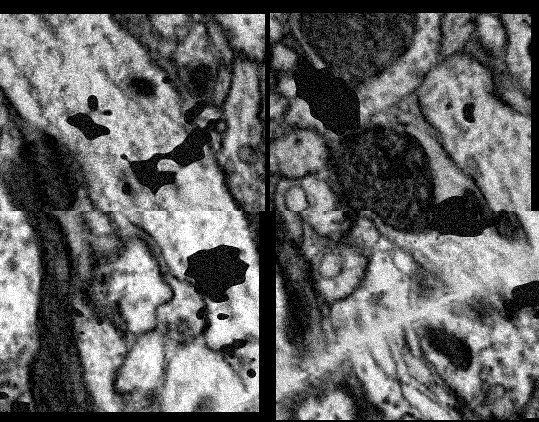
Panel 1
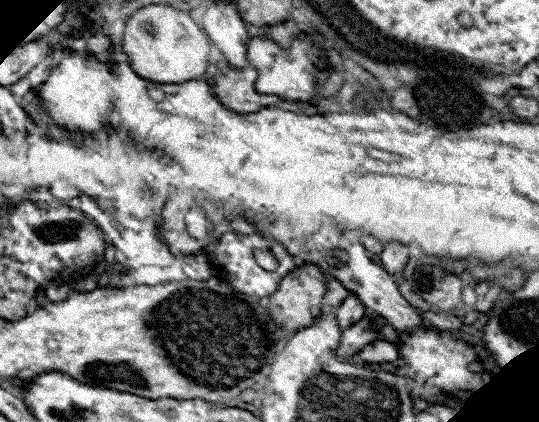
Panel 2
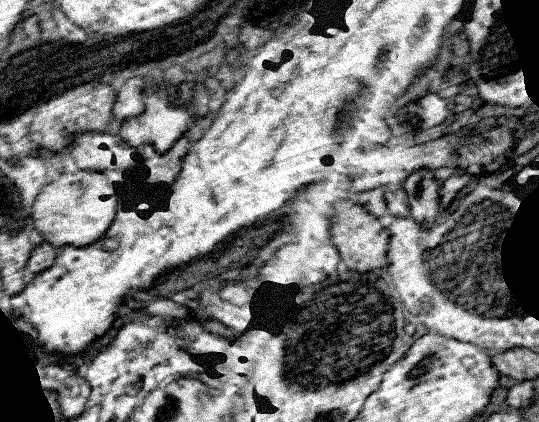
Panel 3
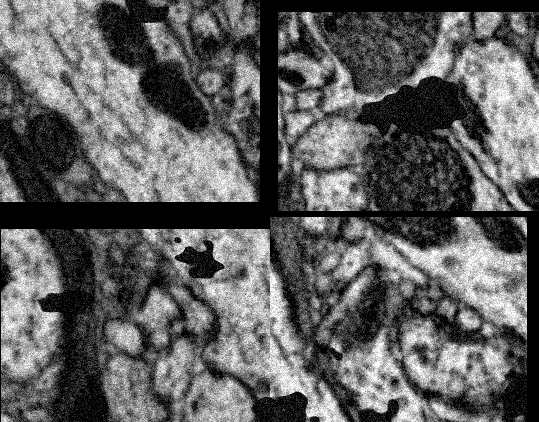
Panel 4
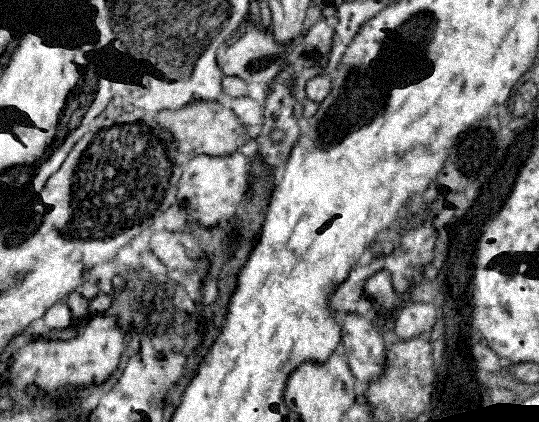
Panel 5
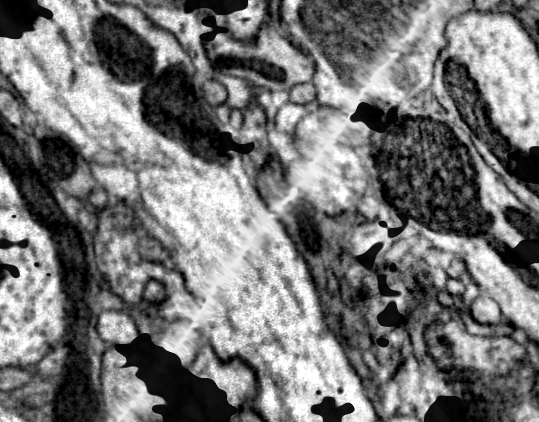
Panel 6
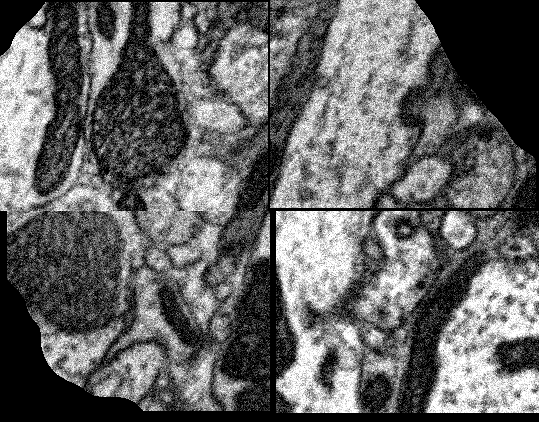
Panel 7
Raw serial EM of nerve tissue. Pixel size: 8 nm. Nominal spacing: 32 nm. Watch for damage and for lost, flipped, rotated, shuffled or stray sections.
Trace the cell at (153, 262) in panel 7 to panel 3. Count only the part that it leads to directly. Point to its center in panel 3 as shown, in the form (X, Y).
(398, 205)

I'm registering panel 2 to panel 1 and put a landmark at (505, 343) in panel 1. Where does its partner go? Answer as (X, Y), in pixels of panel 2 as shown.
(23, 272)

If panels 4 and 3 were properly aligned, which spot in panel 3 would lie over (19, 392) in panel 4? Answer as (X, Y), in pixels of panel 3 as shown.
(51, 7)

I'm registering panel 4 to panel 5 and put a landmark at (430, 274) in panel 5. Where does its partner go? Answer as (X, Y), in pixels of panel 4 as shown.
(109, 291)

